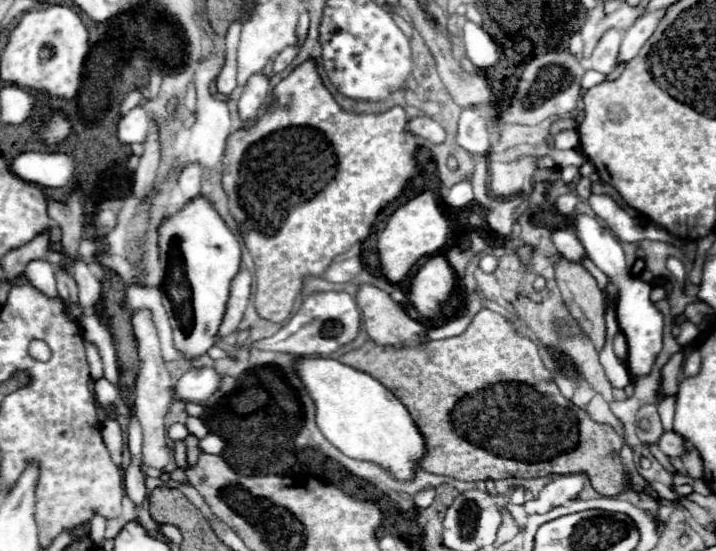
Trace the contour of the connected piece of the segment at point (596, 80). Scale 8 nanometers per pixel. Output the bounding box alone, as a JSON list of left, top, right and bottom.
[582,70,604,90]

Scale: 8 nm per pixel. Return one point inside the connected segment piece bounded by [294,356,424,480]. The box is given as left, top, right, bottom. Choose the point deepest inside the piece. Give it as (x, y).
(363, 419)

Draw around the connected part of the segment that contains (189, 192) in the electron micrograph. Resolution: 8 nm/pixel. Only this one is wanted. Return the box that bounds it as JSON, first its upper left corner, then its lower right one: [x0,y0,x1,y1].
[178,164,202,198]

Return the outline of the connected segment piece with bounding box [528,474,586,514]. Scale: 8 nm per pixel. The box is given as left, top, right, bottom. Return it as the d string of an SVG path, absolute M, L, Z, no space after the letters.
M582 474L556 476L540 490L540 494L534 500L530 500L530 508L536 508L536 512L528 512L528 514L544 514L556 506L564 506L568 500L578 498L584 486L586 486L586 478Z

